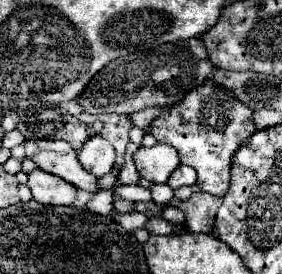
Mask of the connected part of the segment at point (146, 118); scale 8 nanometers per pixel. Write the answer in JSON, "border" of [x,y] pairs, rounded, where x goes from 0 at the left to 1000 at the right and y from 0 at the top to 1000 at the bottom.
{"border":[[[528,391],[507,405],[465,412],[457,416],[457,427],[465,427],[479,460],[511,474],[511,467],[525,464],[567,409],[578,409],[589,398],[596,398],[596,391]]]}

